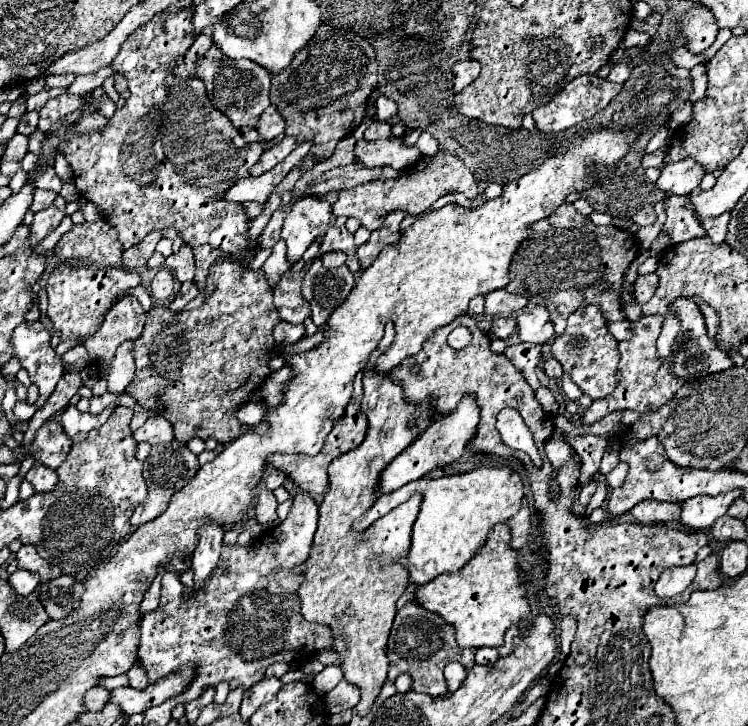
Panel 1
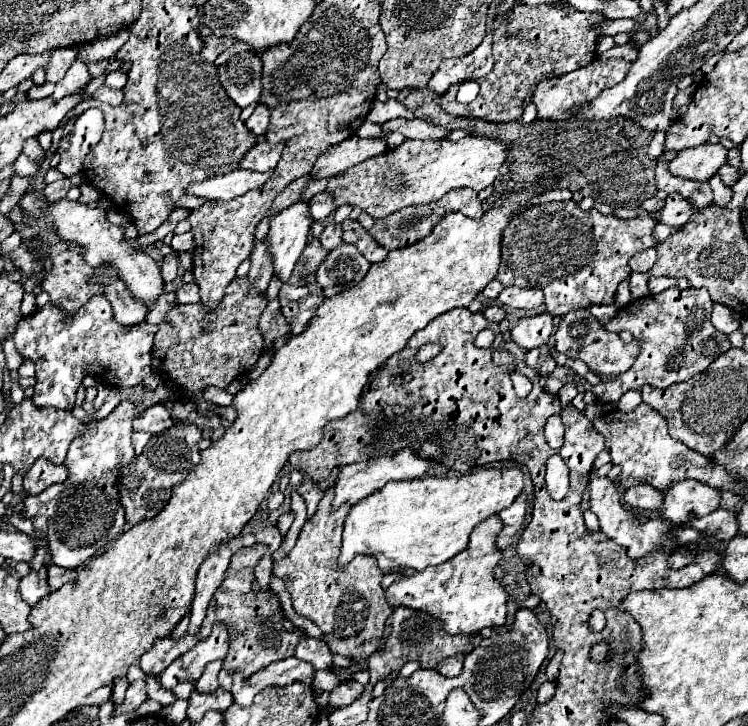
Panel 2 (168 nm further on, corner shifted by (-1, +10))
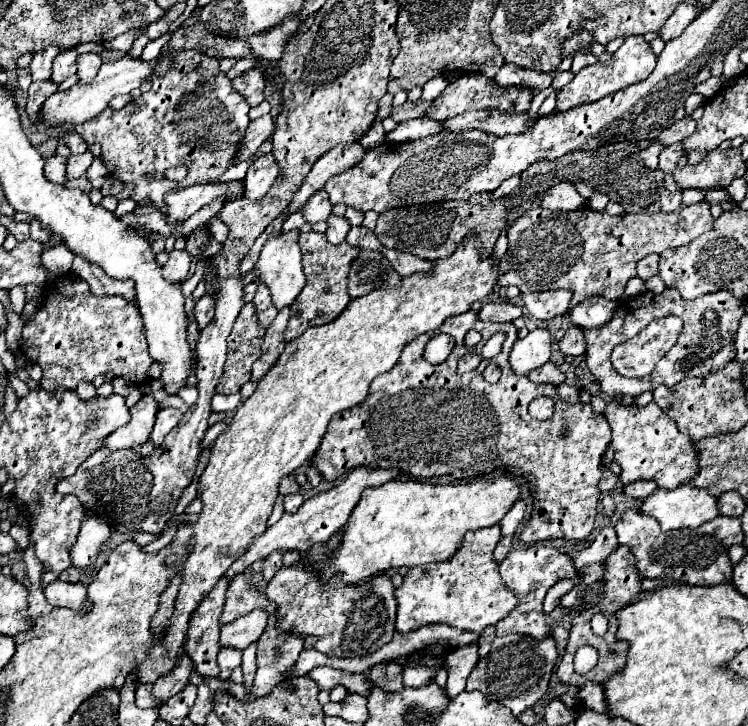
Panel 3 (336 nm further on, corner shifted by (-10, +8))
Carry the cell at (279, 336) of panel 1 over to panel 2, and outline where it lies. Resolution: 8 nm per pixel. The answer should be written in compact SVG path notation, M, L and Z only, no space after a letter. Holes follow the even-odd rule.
M273 275L266 294L267 308L263 310L263 314L259 318L259 330L261 330L261 336L263 336L263 348L265 350L273 350L273 342L289 332L278 301L281 286L281 280Z

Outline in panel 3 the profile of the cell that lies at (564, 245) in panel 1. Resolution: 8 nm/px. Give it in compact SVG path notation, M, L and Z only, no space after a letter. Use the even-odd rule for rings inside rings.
M698 202L692 206L682 204L680 210L670 214L624 214L610 216L608 212L596 212L590 208L578 208L572 212L546 210L542 206L528 210L508 228L508 250L500 260L498 284L514 284L520 292L542 292L542 290L572 290L572 308L590 296L604 296L618 300L624 294L626 282L636 276L636 262L648 254L662 254L668 248L684 246L712 228L710 204Z

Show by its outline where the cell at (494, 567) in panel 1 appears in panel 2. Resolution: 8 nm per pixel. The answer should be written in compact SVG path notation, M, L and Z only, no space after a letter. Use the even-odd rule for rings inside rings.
M489 516L475 526L467 548L449 562L429 566L421 572L395 580L385 590L389 606L423 610L439 620L447 634L477 634L487 626L503 626L507 616L507 592L499 582L495 582L493 576L493 568L501 560L501 552L495 546L495 536L501 532L501 528L503 524L499 516Z

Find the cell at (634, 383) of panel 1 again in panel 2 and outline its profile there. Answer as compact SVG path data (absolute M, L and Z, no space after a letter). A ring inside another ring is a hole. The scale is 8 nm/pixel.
M671 286L659 294L631 300L627 306L623 306L619 314L611 318L611 322L607 322L603 328L609 332L629 330L635 338L643 340L643 350L631 370L609 382L599 382L597 386L593 386L597 398L605 402L617 402L625 392L641 390L643 384L667 388L675 382L685 382L703 372L715 358L731 348L727 336L713 328L709 320L711 312L713 300L707 290L681 290L677 286Z

